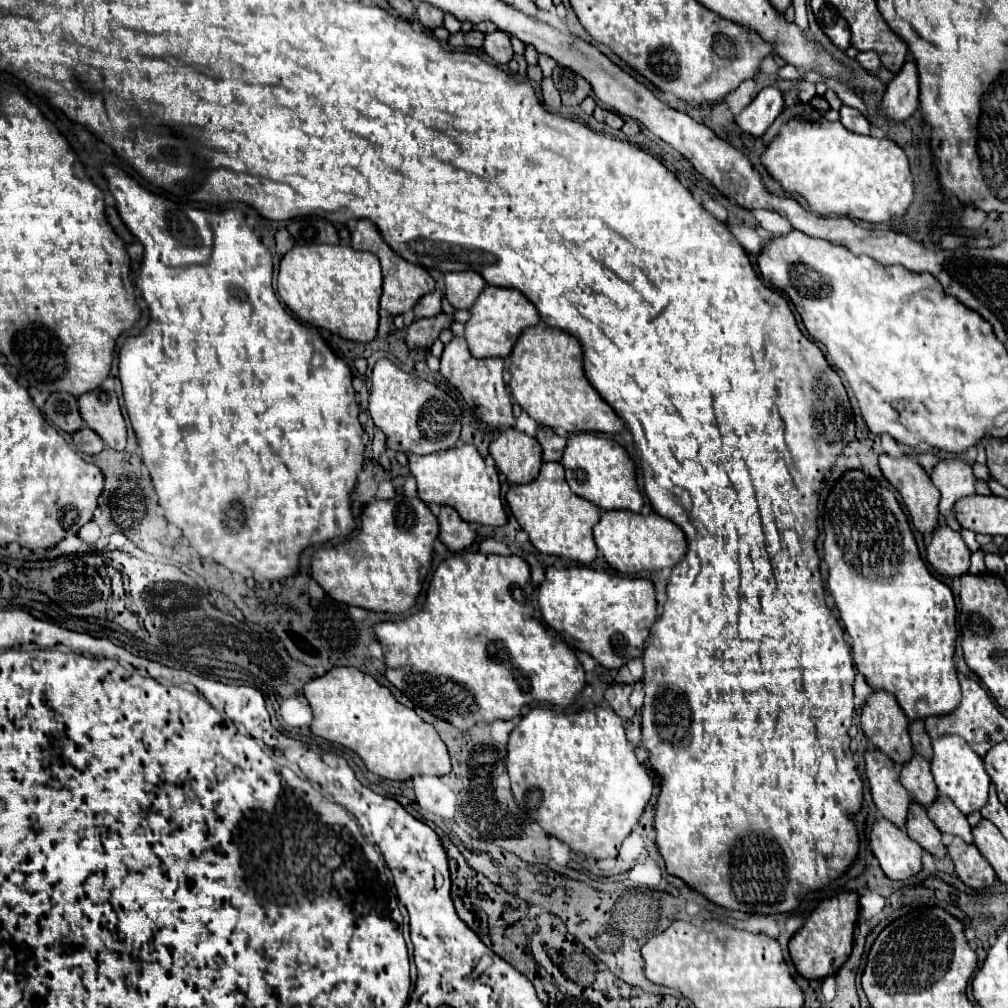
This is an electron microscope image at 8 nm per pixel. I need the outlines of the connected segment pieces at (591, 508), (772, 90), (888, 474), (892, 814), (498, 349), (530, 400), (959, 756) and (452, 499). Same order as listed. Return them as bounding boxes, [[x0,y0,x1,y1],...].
[[505,462,601,564],[735,86,785,136],[879,454,939,532],[865,748,911,830],[465,286,539,358],[507,326,623,432],[931,734,991,812],[409,444,507,526]]

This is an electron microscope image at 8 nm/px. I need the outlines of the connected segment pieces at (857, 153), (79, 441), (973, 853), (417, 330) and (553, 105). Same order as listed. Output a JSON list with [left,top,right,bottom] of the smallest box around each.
[[761,116,913,224],[73,426,103,454],[947,836,995,888],[407,314,451,348],[541,78,561,110]]

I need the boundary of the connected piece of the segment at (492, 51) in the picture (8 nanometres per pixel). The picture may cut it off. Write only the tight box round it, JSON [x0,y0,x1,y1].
[483,30,513,64]

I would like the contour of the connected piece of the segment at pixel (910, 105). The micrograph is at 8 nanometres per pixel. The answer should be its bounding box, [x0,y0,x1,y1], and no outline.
[883,60,919,120]

